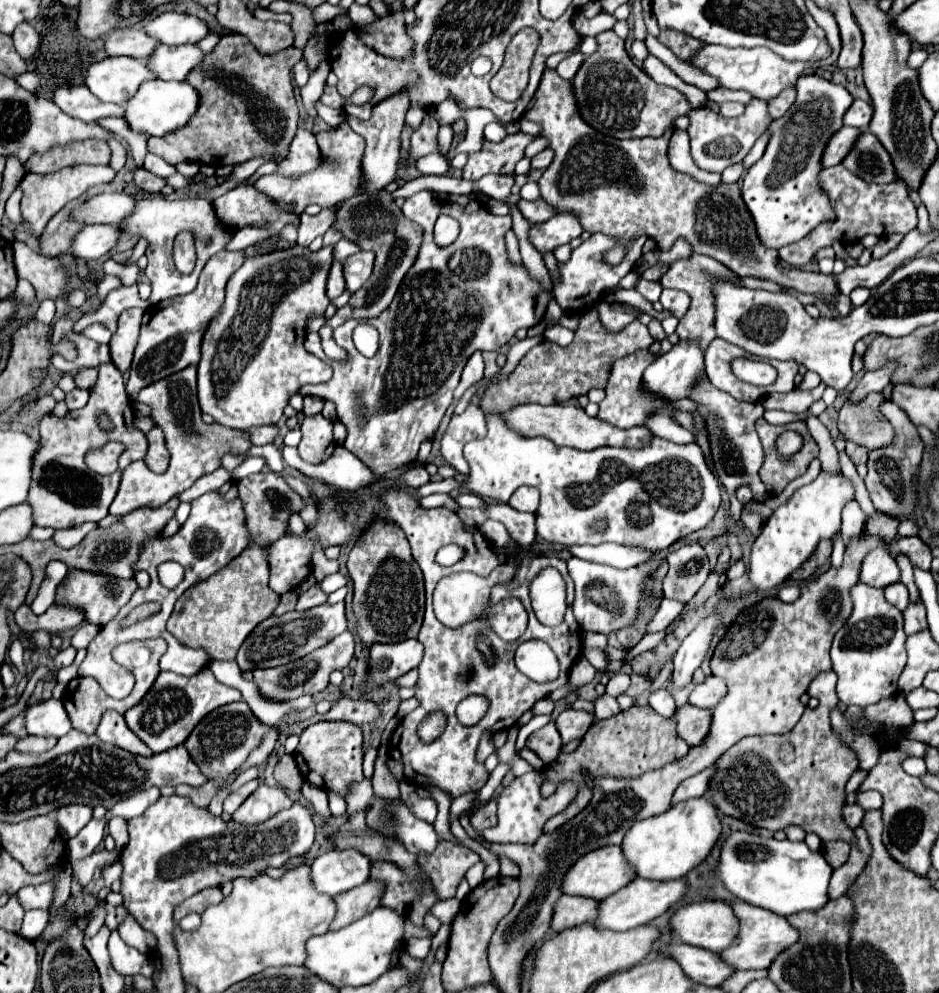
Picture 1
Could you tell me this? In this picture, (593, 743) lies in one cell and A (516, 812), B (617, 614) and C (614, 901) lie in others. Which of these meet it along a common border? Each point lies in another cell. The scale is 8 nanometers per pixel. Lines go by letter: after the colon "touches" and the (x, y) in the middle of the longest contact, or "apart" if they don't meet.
A: touches (566, 806)
B: apart
C: apart

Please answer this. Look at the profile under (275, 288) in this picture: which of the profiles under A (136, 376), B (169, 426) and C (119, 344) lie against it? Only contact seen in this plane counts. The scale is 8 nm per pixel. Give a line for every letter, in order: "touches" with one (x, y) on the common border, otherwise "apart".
A: touches (218, 310)
B: touches (196, 390)
C: apart

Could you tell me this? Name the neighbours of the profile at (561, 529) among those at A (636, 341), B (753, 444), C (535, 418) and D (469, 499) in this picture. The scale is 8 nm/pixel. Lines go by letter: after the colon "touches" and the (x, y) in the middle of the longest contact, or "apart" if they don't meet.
A: touches (493, 413)
B: touches (719, 479)
C: touches (570, 446)
D: touches (476, 494)

